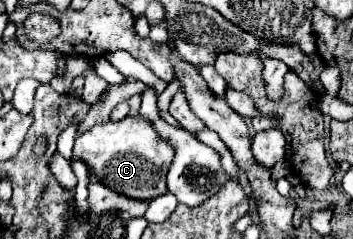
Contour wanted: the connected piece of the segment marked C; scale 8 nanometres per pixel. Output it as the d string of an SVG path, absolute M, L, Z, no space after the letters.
M126 117L118 123L94 125L76 139L72 159L82 161L102 185L126 197L154 199L168 191L166 173L172 163L172 147L158 137L152 123L144 121L144 117Z

